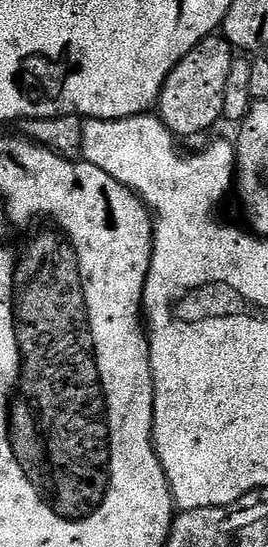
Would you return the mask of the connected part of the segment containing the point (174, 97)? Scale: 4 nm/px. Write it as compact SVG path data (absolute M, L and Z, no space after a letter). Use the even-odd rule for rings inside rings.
M215 33L196 44L172 69L172 73L164 81L162 92L158 94L156 111L162 124L175 137L198 135L222 119L224 84L228 81L228 69L232 69L235 58L229 41Z

